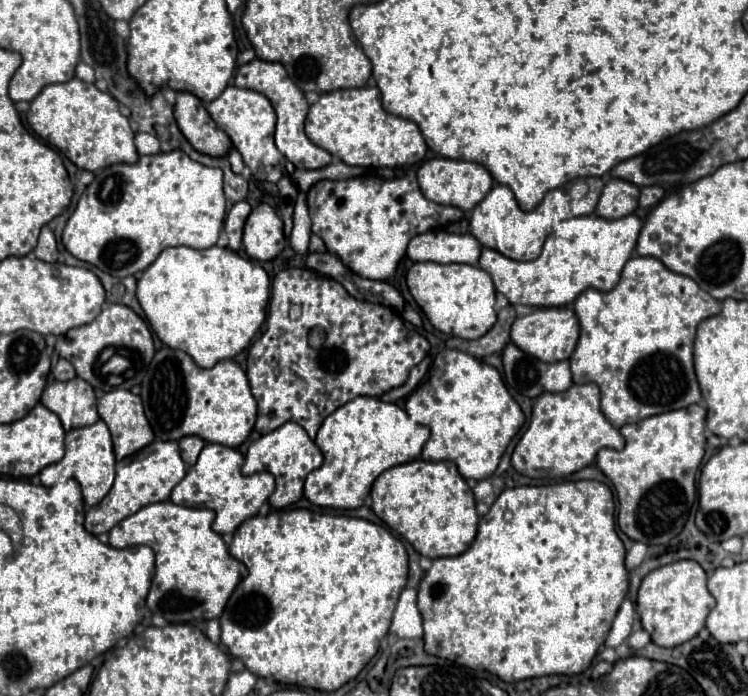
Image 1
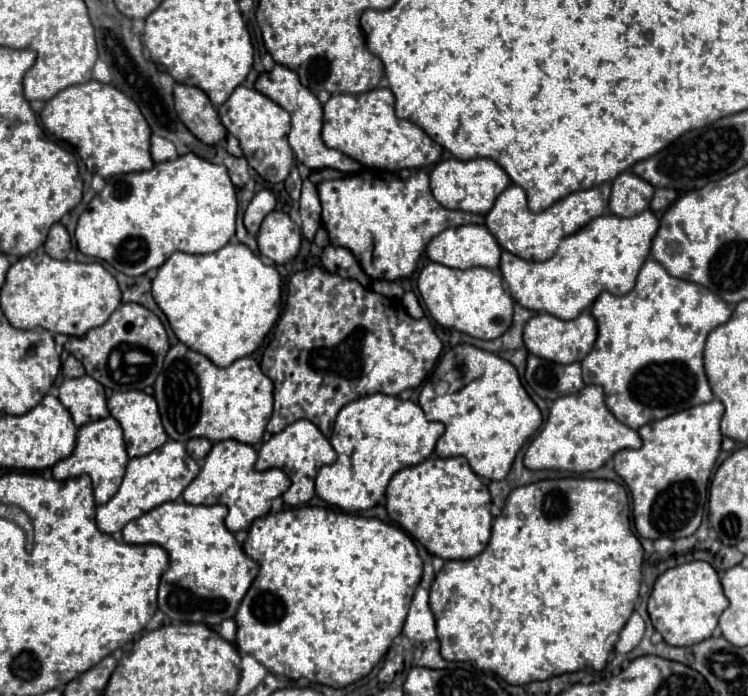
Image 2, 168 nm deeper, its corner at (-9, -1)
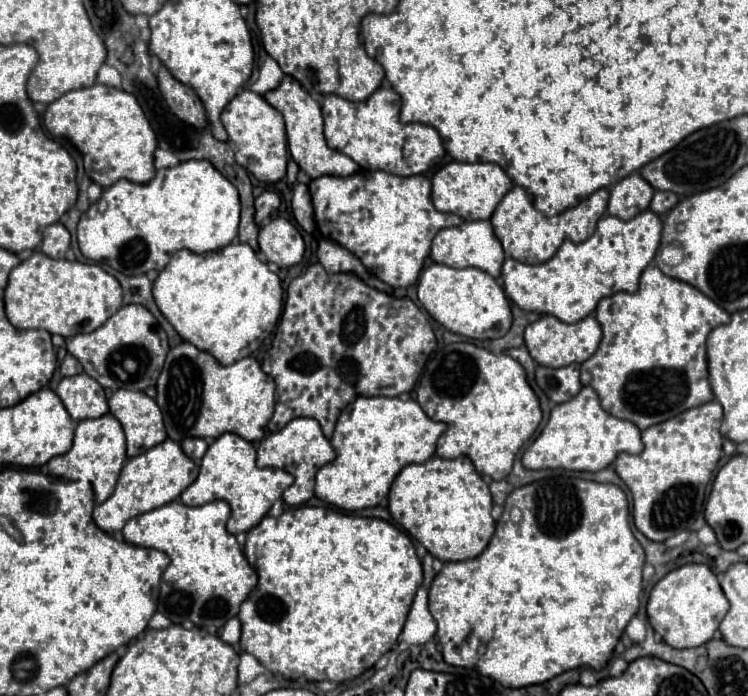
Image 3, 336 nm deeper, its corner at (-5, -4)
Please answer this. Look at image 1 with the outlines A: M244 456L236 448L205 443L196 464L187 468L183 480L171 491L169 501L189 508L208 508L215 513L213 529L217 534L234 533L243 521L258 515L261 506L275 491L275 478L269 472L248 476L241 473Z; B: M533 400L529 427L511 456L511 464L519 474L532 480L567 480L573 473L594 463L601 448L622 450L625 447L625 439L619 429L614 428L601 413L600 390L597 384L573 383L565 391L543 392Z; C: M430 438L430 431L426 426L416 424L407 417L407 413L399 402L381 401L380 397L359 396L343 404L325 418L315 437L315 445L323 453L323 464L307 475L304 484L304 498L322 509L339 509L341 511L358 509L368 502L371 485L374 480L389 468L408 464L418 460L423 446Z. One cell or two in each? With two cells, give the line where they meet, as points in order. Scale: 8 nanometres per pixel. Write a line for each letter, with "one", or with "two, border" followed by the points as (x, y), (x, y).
A: one
B: one
C: one

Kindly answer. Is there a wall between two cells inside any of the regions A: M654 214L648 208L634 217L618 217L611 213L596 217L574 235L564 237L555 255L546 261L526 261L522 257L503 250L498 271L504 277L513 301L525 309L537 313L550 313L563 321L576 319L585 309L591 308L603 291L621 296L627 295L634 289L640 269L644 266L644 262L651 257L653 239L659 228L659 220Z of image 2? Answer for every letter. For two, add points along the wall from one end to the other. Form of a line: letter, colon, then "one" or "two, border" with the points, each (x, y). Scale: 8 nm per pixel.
A: one

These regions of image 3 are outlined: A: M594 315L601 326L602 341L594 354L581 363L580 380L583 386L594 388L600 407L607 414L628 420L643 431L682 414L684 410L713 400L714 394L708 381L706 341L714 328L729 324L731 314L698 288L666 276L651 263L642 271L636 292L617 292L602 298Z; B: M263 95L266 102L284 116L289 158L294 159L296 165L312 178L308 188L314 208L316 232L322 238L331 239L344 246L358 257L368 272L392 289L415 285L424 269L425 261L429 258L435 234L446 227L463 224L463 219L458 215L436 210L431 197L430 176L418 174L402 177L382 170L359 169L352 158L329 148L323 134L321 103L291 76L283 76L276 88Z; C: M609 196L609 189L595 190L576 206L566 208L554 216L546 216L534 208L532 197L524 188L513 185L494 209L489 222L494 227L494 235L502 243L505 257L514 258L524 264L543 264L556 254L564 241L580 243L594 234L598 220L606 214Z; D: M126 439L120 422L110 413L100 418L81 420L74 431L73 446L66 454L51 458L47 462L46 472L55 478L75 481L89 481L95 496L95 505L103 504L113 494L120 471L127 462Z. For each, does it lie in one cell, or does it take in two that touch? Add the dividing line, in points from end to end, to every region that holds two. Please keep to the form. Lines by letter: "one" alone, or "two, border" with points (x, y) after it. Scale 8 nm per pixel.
A: one
B: two, border (359, 171), (345, 176), (319, 175), (312, 179)
C: one
D: one

